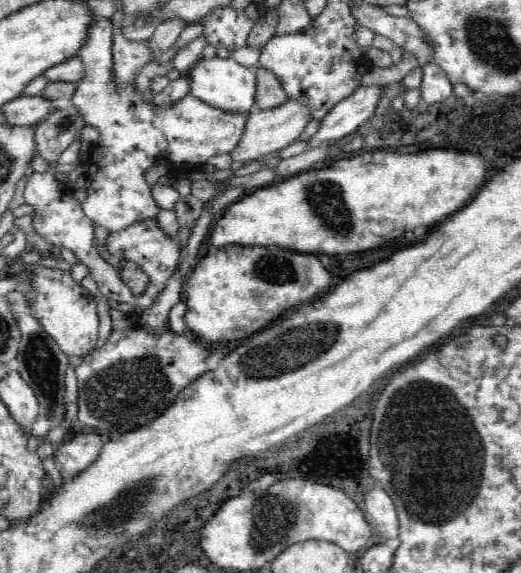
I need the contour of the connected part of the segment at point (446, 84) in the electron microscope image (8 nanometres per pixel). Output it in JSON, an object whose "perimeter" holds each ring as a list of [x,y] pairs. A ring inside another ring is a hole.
{"perimeter":[[[434,61],[421,66],[423,70],[421,99],[428,105],[445,101],[453,92],[453,82],[449,76],[441,69],[439,64]]]}

